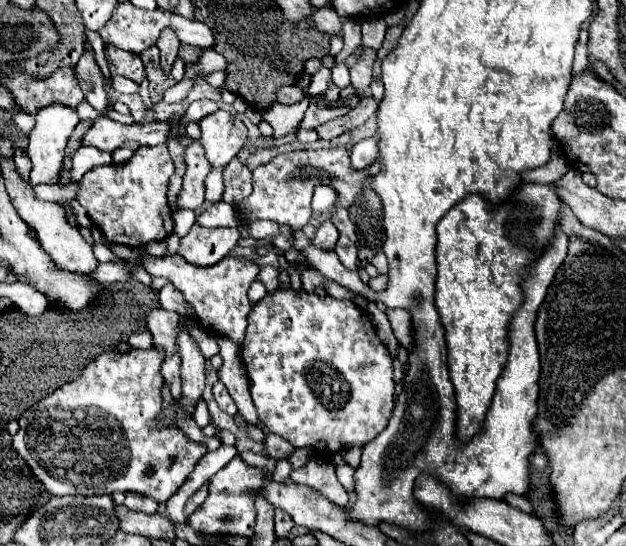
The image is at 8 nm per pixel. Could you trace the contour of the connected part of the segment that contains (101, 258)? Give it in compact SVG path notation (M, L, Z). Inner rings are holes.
M96 244L92 250L94 250L94 254L96 254L98 264L110 262L110 260L112 260L112 262L120 262L120 260L122 260L122 258L118 258L118 256L114 256L114 254L112 254L112 252L110 252L110 250L104 246L104 244Z

